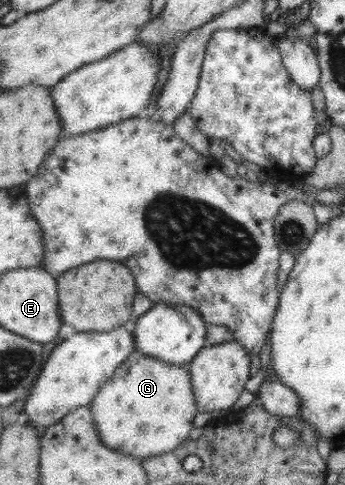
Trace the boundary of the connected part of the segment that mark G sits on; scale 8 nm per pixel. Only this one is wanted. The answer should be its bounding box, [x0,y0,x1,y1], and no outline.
[90,350,197,459]

